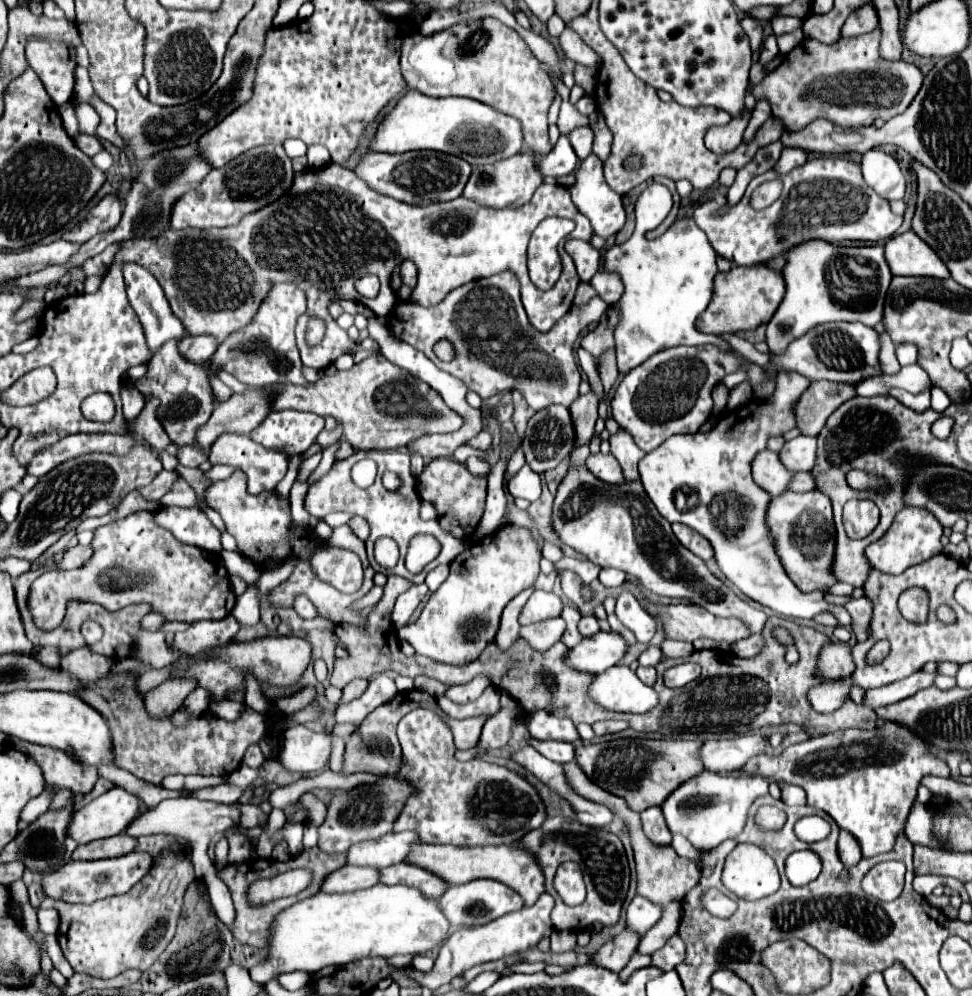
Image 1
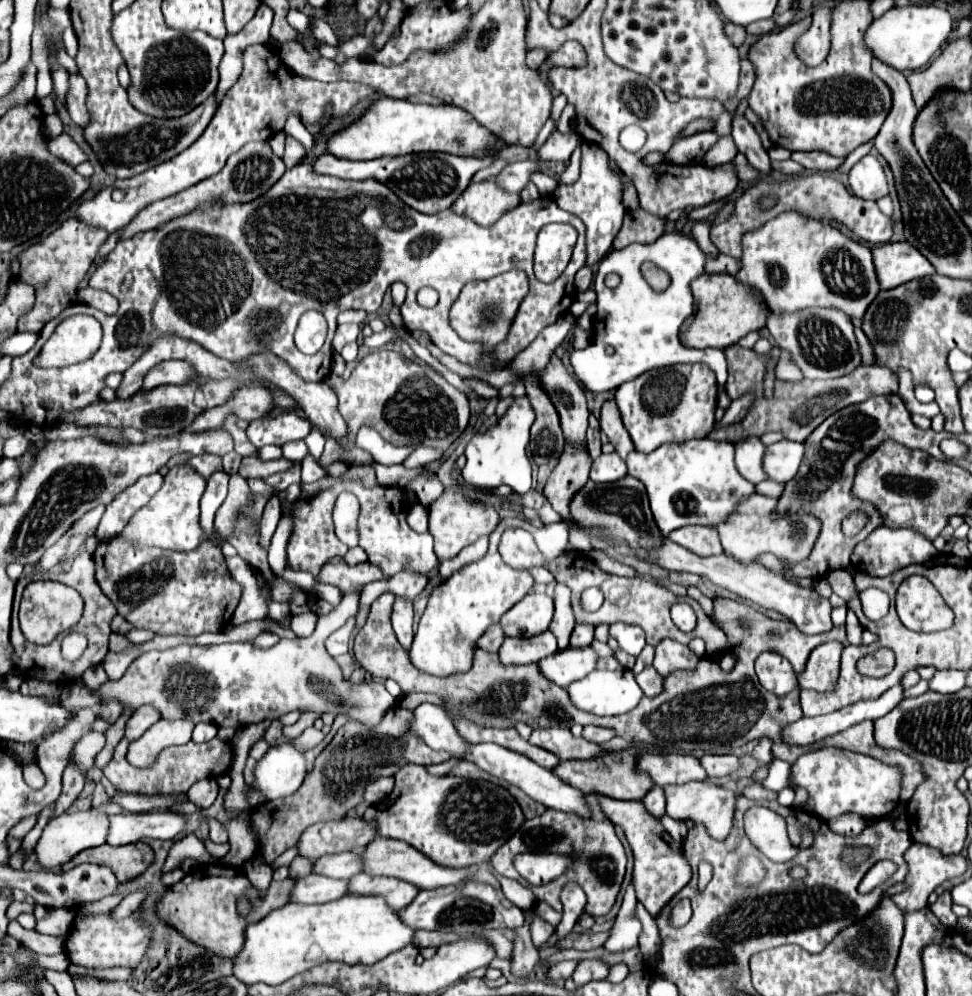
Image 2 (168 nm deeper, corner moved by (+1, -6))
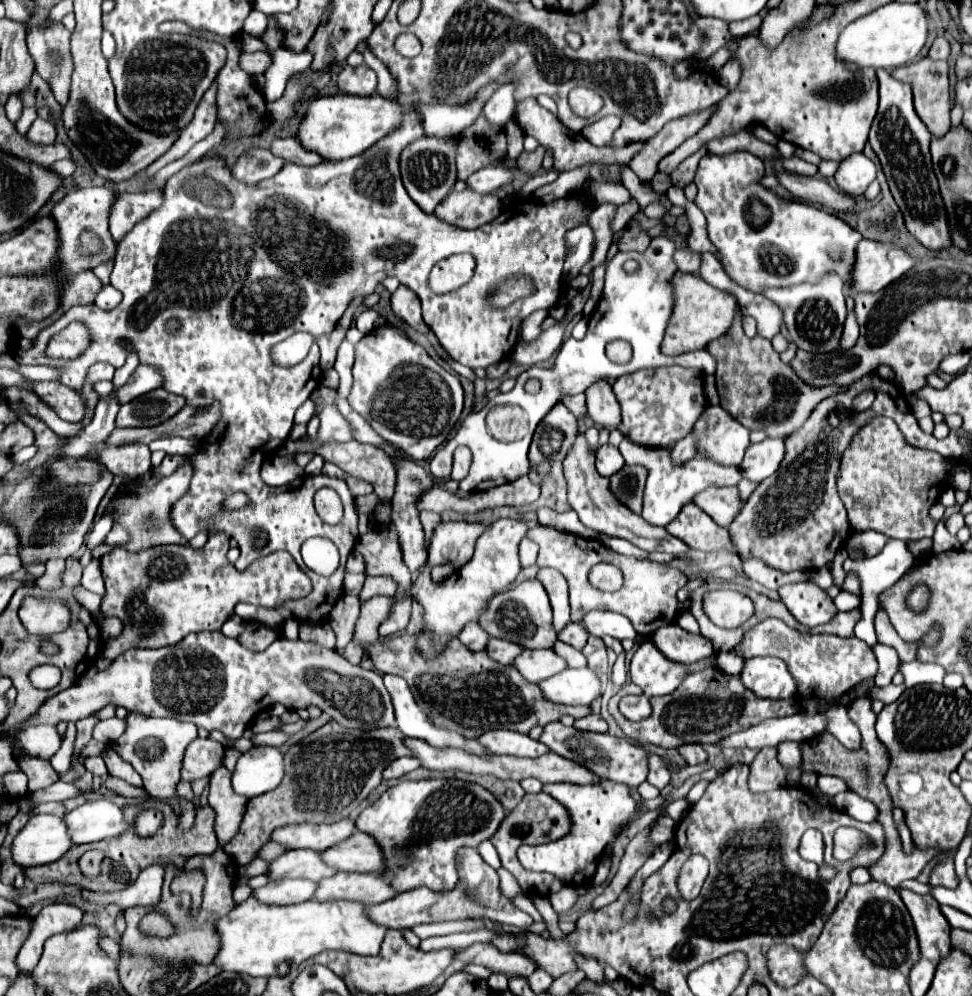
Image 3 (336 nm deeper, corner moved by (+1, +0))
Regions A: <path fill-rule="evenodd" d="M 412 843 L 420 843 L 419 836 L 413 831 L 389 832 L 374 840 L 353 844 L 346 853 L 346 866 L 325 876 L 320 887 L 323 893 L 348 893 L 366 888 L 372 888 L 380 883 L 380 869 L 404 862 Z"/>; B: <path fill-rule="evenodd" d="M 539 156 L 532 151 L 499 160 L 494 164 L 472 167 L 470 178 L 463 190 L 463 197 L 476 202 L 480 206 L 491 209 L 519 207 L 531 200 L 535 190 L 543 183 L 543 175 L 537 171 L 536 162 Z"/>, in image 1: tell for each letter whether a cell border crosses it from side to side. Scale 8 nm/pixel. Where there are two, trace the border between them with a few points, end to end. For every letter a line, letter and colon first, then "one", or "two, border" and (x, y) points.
A: two, border (346, 864), (368, 865), (379, 869)
B: one

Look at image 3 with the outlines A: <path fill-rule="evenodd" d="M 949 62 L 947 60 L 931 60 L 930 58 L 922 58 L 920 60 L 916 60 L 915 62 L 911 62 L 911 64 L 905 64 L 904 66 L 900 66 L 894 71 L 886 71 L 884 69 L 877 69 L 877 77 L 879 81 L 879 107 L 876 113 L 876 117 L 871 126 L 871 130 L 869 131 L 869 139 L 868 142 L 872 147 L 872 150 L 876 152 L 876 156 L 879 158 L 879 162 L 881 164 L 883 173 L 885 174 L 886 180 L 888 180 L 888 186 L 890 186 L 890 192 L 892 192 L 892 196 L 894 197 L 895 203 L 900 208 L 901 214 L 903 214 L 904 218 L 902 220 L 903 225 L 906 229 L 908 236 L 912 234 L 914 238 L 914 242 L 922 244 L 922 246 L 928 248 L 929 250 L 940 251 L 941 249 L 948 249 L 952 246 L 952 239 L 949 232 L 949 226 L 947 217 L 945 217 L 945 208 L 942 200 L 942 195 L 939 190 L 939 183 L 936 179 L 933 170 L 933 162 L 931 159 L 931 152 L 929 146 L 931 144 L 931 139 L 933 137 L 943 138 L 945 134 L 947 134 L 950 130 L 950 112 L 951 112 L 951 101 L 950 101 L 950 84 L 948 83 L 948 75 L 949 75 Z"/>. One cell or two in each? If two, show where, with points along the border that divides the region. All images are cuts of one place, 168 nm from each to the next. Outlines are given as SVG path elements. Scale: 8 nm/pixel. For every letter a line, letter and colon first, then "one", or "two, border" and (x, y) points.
A: two, border (891, 71), (896, 79), (904, 81), (911, 89), (914, 111), (933, 136)

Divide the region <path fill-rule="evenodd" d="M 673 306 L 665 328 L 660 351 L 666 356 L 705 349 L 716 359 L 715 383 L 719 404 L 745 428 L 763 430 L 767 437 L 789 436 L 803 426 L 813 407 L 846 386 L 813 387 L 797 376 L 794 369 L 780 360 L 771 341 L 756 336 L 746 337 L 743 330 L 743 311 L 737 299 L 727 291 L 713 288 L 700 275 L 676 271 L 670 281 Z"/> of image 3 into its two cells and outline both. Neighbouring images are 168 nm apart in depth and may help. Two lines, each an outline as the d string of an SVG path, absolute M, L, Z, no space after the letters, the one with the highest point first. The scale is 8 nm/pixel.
M676 271L670 281L673 290L673 306L665 328L660 351L666 356L678 356L686 352L703 350L712 340L728 332L738 307L737 299L727 291L713 288L700 275Z
M738 306L728 332L705 346L705 351L716 359L719 404L750 431L763 430L767 437L783 439L803 426L813 407L824 398L845 391L846 386L813 387L806 384L794 369L780 360L771 341L758 335L746 337L742 319L743 311Z

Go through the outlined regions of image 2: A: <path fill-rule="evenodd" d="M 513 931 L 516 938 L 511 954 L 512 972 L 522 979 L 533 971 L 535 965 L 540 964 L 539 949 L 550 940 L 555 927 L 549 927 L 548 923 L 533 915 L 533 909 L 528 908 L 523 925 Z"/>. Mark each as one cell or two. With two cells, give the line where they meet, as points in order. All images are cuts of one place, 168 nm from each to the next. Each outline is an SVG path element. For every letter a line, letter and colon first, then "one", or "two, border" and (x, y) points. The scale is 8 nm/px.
A: two, border (533, 915), (530, 925), (530, 937), (533, 945), (538, 949)

